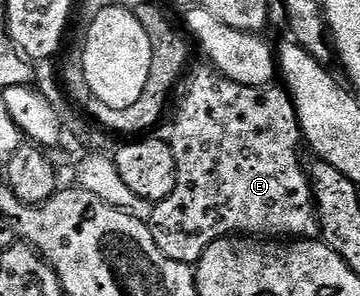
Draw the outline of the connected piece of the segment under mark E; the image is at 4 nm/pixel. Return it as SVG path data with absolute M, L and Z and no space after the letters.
M205 67L191 78L190 89L168 135L178 173L174 192L153 205L156 246L160 246L168 258L194 266L212 242L235 234L265 234L270 238L317 237L320 232L318 206L314 203L311 177L307 169L306 172L302 169L304 141L293 98L285 87L246 88L213 67Z

